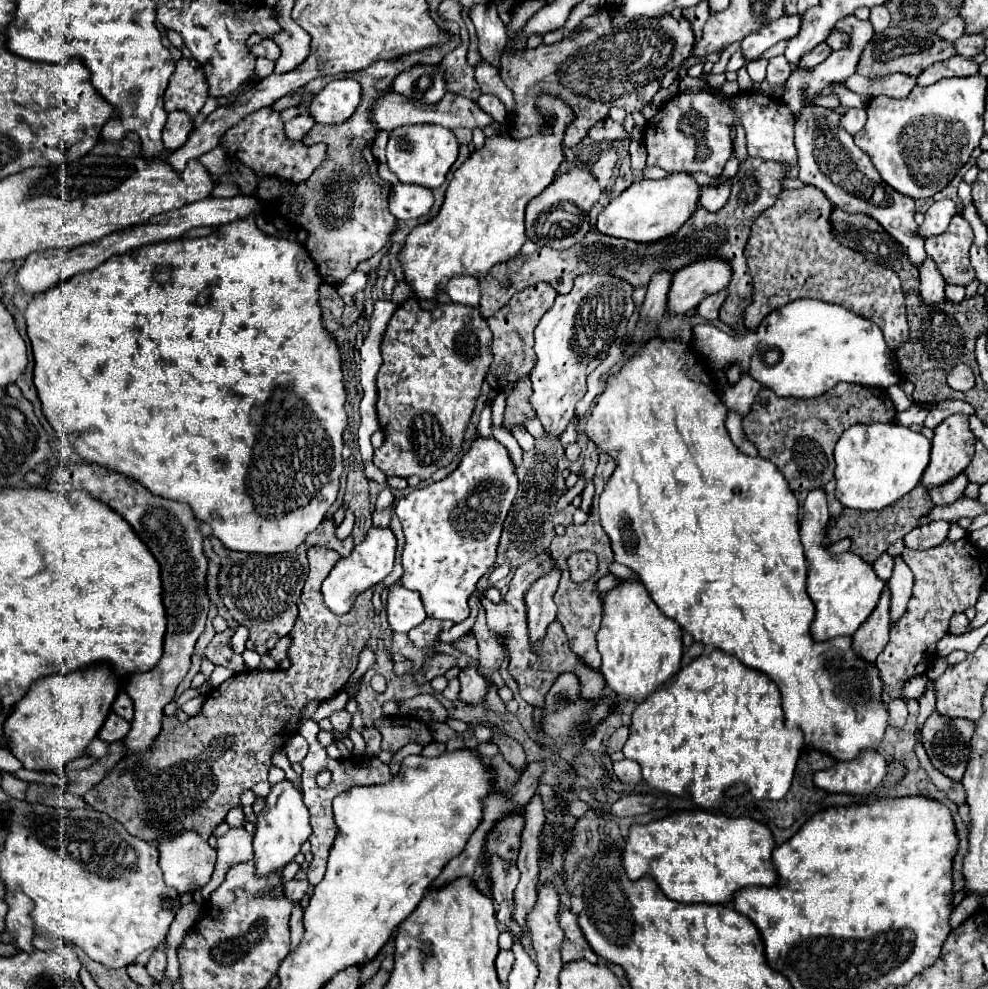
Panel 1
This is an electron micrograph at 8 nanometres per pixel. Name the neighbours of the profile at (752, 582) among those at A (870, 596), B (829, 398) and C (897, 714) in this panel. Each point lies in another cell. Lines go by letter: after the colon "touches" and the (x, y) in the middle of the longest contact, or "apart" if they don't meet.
A: touches (810, 597)
B: touches (778, 471)
C: touches (887, 711)

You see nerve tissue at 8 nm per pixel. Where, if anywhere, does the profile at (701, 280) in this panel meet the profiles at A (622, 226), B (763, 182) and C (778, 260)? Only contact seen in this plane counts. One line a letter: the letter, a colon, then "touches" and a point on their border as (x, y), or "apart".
A: apart
B: touches (709, 260)
C: apart

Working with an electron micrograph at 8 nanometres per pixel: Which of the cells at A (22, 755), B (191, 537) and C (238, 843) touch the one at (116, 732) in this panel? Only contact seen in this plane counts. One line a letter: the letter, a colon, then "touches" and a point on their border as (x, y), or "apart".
A: touches (102, 724)
B: touches (127, 733)
C: apart

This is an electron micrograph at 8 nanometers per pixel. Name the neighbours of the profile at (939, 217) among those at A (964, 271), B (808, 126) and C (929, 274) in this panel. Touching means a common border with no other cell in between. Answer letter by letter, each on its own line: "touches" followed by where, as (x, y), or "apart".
A: touches (944, 230)
B: touches (918, 234)
C: apart

